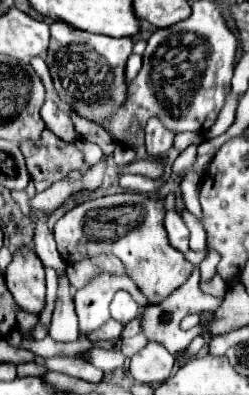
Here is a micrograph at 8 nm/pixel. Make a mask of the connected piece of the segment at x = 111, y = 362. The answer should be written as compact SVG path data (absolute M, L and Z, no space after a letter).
M114 347L111 350L100 348L90 349L89 362L104 372L122 366L125 359L125 356L118 347Z

